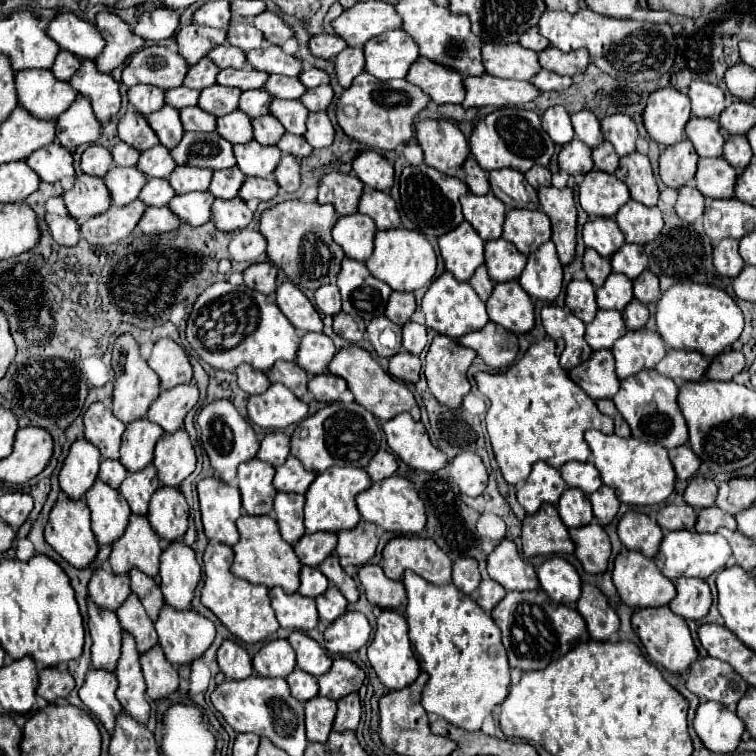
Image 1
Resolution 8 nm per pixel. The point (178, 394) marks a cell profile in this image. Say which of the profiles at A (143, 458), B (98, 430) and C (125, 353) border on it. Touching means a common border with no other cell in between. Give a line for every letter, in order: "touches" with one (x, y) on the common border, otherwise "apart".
A: touches (155, 424)
B: apart
C: touches (152, 403)

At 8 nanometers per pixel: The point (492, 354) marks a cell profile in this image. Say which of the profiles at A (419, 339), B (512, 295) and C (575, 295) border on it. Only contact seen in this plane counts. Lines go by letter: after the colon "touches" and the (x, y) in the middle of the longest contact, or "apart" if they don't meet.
A: apart
B: touches (504, 327)
C: apart

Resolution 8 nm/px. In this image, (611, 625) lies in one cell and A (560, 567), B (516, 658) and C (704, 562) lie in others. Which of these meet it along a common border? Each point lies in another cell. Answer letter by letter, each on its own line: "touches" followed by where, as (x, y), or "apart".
A: touches (579, 596)
B: touches (583, 621)
C: apart

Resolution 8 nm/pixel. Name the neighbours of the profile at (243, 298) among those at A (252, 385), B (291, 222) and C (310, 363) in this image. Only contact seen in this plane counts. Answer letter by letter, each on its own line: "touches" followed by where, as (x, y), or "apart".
A: touches (252, 366)
B: apart
C: touches (298, 347)

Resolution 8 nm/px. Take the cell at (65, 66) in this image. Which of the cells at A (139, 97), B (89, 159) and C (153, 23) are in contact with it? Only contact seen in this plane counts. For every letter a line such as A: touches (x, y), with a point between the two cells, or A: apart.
A: apart
B: apart
C: apart

